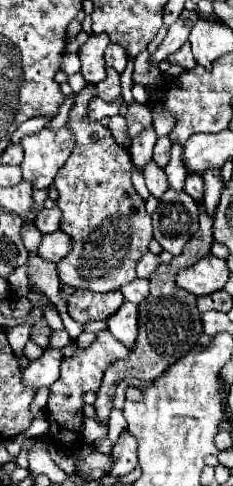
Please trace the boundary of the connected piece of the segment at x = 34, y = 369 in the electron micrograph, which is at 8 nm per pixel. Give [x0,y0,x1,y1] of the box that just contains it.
[22,350,64,390]

